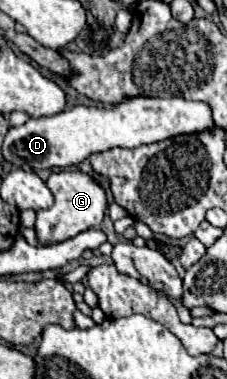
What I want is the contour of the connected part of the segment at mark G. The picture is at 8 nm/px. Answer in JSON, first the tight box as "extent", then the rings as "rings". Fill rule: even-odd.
{"extent":[36,171,108,245],"rings":[[[58,171],[52,173],[46,181],[48,189],[54,193],[54,205],[50,209],[38,209],[36,211],[36,237],[40,245],[54,245],[62,243],[70,237],[76,237],[78,233],[98,227],[102,223],[104,211],[108,207],[104,189],[86,173],[82,171]]]}

